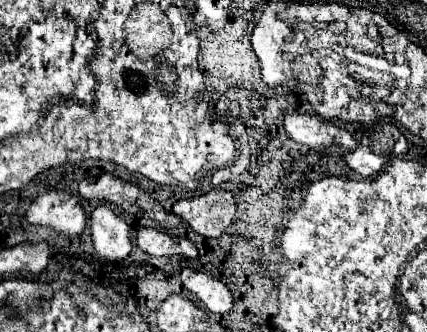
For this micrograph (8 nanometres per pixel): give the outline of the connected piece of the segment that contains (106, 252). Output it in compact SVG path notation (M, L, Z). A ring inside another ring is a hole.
M98 206L90 214L90 228L94 250L100 258L116 262L124 260L130 254L132 240L128 224L120 214L110 210L108 206Z

